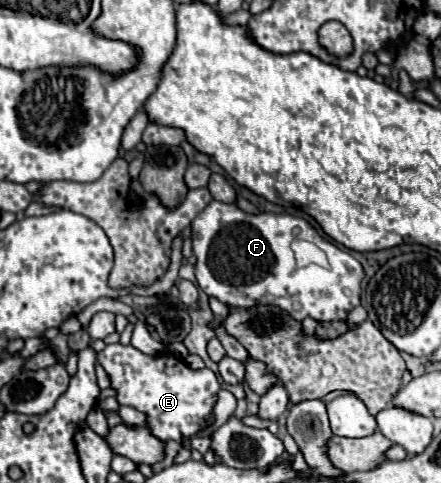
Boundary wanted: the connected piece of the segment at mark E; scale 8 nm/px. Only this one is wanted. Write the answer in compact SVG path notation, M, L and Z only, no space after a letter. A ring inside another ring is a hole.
M107 344L97 354L99 364L111 378L111 386L117 390L117 400L123 406L137 408L147 414L149 430L163 442L183 440L203 430L205 416L213 412L215 394L221 388L217 376L209 370L191 370L183 360L173 354L147 356L131 344Z

